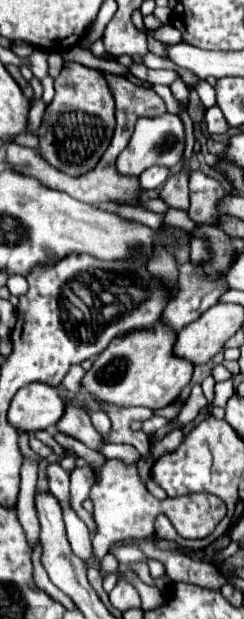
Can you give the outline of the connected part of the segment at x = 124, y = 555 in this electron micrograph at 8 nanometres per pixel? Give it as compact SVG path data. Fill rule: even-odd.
M118 547L118 549L110 549L110 553L114 553L118 561L122 561L124 565L130 565L136 561L148 561L148 557L136 547Z

